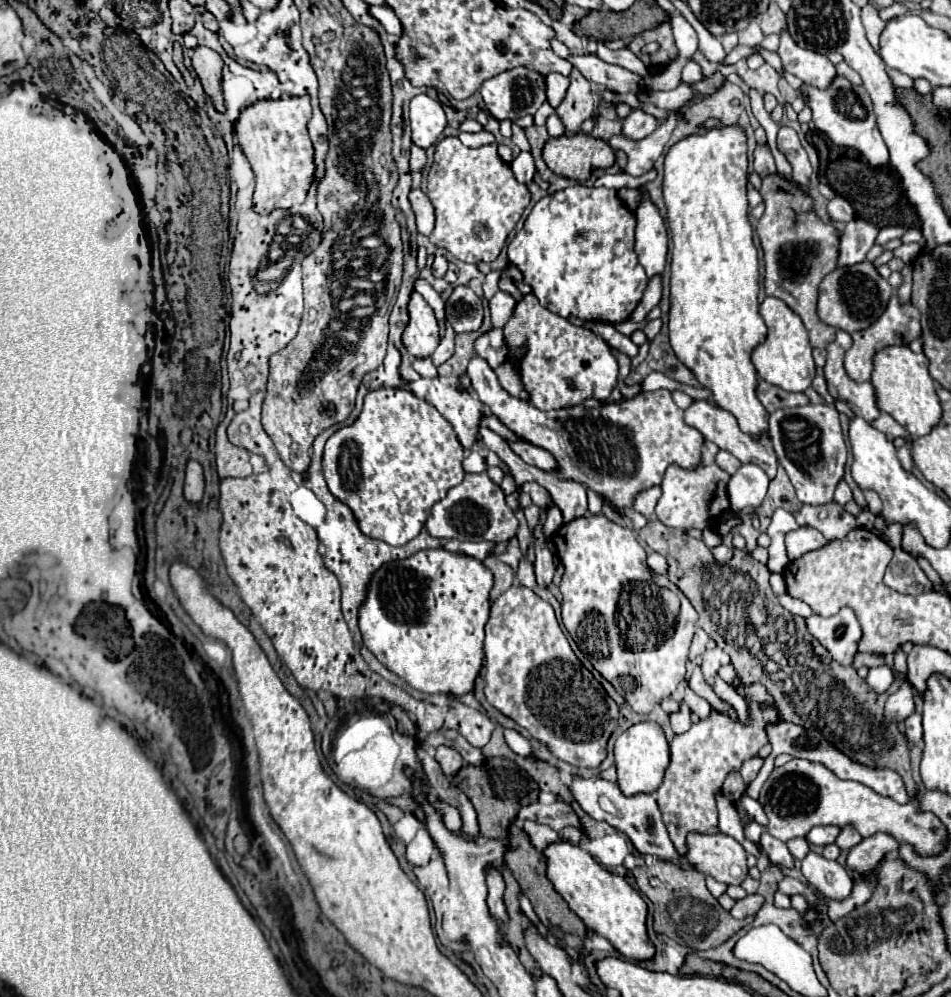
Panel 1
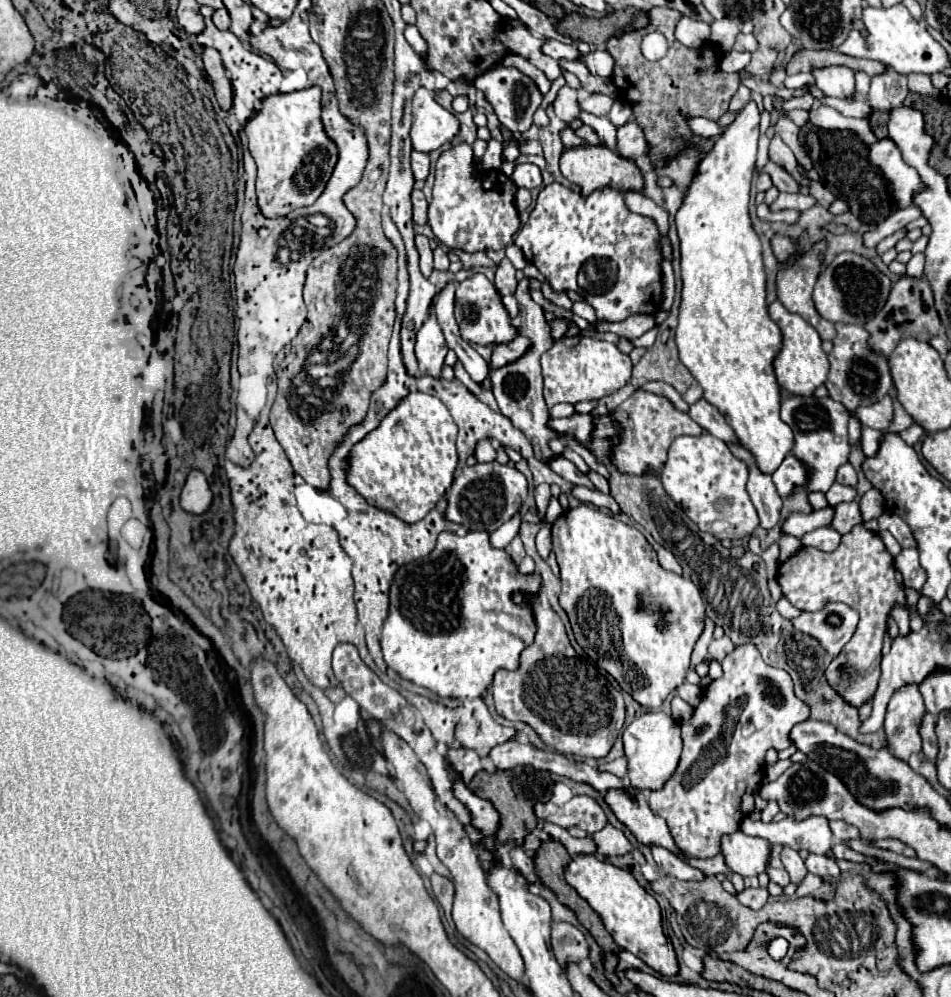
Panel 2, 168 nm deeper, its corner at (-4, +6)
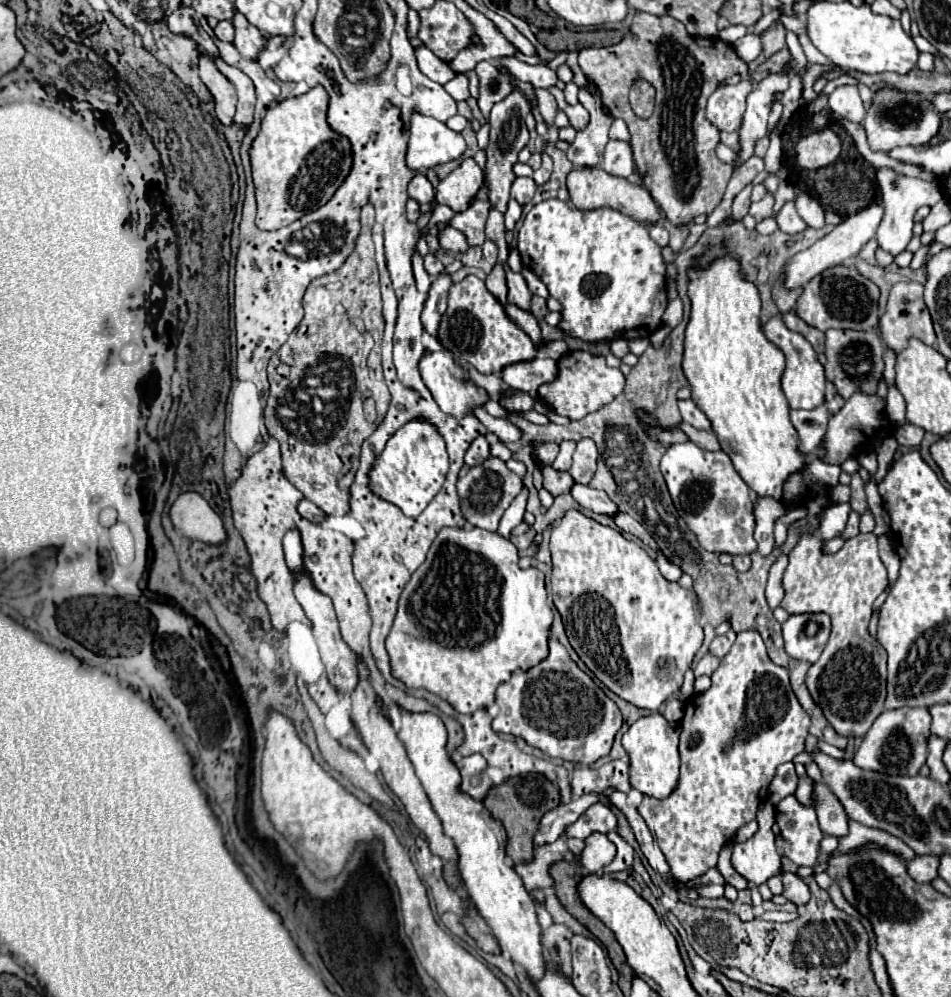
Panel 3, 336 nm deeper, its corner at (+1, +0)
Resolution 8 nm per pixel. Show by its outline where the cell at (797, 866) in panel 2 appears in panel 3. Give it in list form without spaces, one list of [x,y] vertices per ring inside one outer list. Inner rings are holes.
[[[782,873],[782,881],[784,881],[784,897],[802,909],[810,901],[808,885],[794,873]]]

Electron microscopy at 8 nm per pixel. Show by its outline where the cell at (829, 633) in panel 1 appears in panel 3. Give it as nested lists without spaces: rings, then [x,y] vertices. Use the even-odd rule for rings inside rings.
[[[804,613],[790,615],[790,619],[782,625],[786,653],[792,659],[814,663],[830,635],[830,617],[824,613]]]

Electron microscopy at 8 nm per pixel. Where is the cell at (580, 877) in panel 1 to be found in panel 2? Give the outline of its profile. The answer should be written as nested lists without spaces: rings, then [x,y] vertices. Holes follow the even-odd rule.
[[[573,855],[571,863],[565,869],[565,881],[601,917],[605,929],[611,933],[611,937],[621,949],[631,951],[633,955],[643,959],[651,969],[667,977],[677,975],[677,957],[671,941],[663,935],[659,903],[635,881],[629,871],[619,869],[609,861],[599,859],[597,855]]]

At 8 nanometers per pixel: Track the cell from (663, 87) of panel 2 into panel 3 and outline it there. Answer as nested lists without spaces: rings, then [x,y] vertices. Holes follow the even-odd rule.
[[[636,13],[630,31],[612,47],[582,49],[578,65],[586,79],[600,87],[600,99],[612,117],[626,121],[632,133],[632,151],[636,165],[654,165],[646,189],[664,211],[672,225],[688,225],[696,215],[710,215],[732,177],[732,167],[716,157],[720,131],[704,117],[706,99],[720,81],[730,75],[748,75],[748,65],[736,55],[730,43],[722,39],[700,39],[688,35],[686,27],[670,15]],[[634,79],[648,79],[656,87],[656,111],[650,119],[634,115],[628,103],[628,91]]]

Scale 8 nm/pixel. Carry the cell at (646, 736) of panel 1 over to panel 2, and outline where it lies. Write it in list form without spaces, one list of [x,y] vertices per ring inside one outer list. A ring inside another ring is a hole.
[[[649,711],[637,717],[623,731],[623,745],[627,757],[627,775],[631,779],[631,787],[635,789],[659,789],[663,783],[675,773],[679,755],[681,755],[681,731],[679,723],[667,717],[663,711]]]

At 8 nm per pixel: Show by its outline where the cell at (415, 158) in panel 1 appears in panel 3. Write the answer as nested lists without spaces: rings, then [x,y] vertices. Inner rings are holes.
[[[416,175],[414,181],[408,185],[408,195],[418,203],[434,203],[434,187],[424,175]]]

